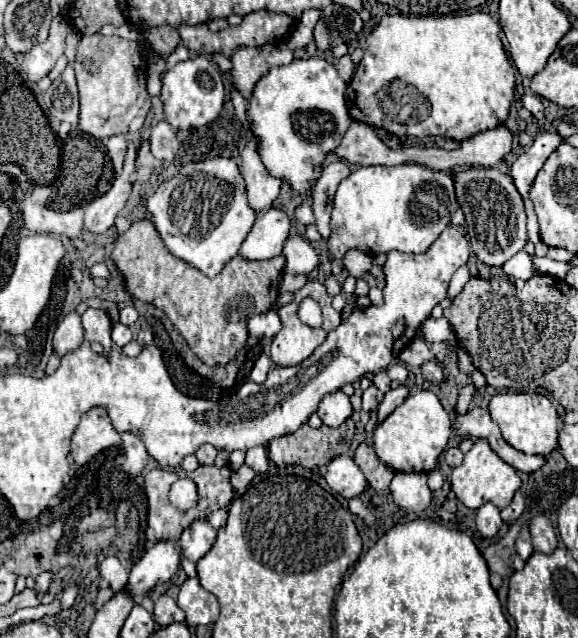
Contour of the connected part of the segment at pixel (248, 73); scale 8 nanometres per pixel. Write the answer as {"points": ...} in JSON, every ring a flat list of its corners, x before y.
{"points":[[280,41,264,47,240,47,230,59,234,63,234,85,248,99,256,81,266,75,270,67,290,63,294,51]]}

